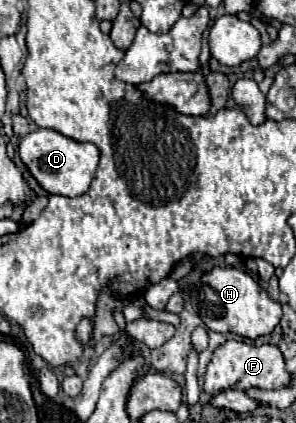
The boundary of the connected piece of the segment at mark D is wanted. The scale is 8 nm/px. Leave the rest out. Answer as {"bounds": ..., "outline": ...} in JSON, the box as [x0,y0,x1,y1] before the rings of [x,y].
{"bounds":[19,130,99,196],"outline":[[[33,130],[27,136],[23,136],[19,142],[19,156],[45,192],[61,196],[85,194],[99,162],[99,152],[95,144],[79,144],[55,130]]]}

